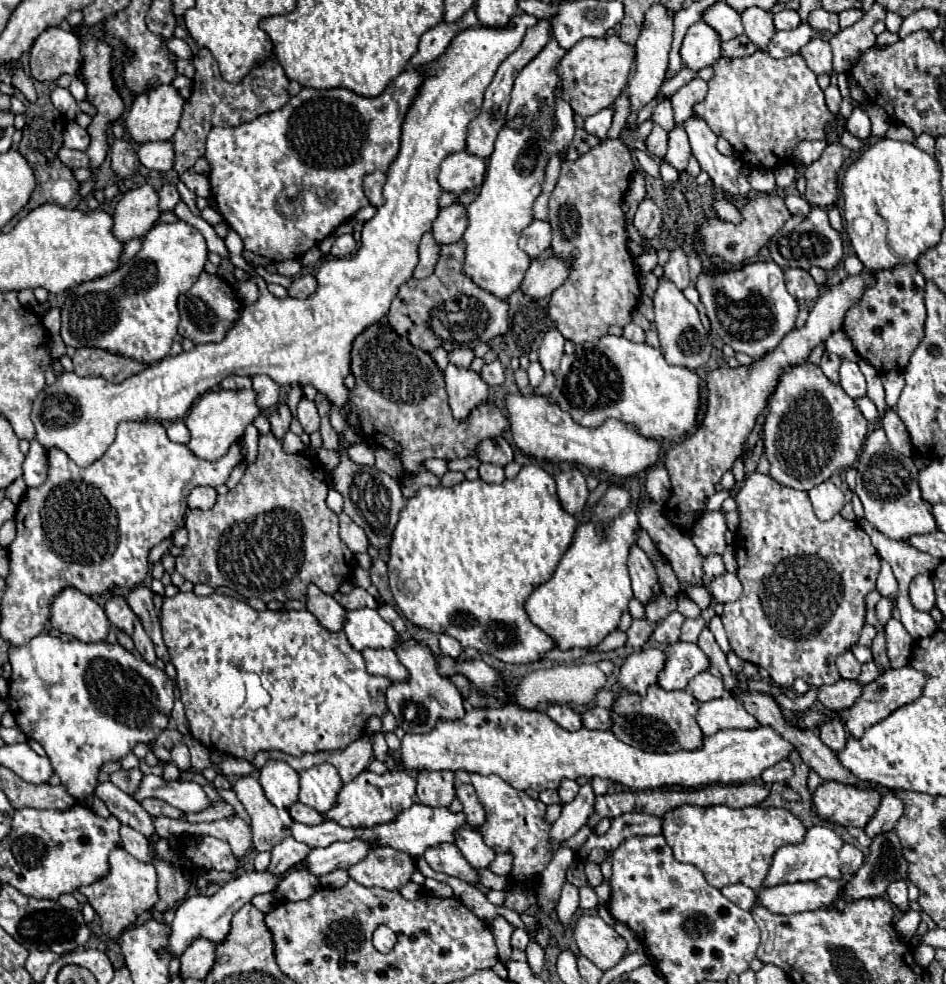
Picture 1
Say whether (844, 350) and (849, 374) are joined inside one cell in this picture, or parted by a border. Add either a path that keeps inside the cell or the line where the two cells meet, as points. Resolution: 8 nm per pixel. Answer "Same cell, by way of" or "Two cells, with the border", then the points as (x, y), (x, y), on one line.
Two cells, with the border (842, 359), (845, 359), (848, 362), (857, 362)

